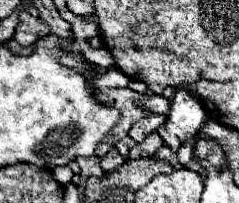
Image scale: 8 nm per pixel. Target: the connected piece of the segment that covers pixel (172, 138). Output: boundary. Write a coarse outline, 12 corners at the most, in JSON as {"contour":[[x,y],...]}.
{"contour":[[189,90],[173,96],[157,132],[173,152],[197,136],[207,112]]}

